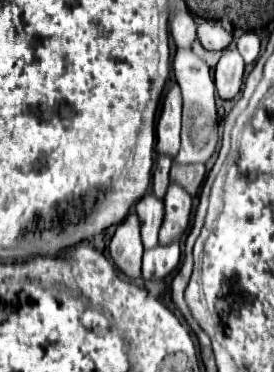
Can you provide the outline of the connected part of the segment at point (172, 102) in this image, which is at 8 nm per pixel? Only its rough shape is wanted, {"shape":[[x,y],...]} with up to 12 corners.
{"shape":[[180,87],[164,97],[156,123],[156,149],[170,157],[180,149]]}

